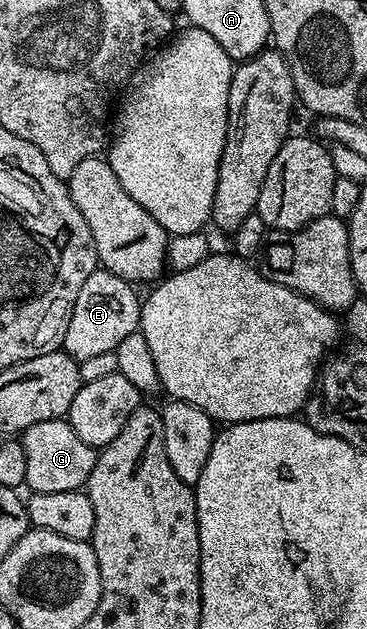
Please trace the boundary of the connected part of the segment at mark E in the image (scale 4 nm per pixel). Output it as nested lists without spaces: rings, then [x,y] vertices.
[[[99,268],[84,280],[84,288],[80,288],[80,296],[76,296],[76,304],[72,308],[72,320],[68,324],[68,332],[64,332],[62,350],[70,358],[81,364],[84,360],[92,360],[92,356],[104,356],[114,353],[114,349],[128,336],[139,333],[142,320],[140,298],[134,295],[135,287],[116,276],[111,270]]]

